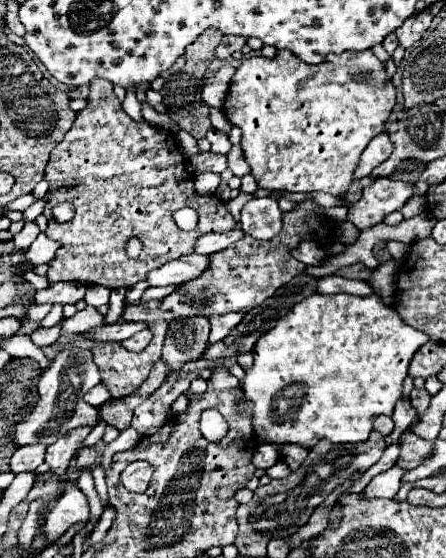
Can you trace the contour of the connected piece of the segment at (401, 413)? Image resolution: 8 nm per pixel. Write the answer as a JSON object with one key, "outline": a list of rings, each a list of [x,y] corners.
{"outline":[[[403,397],[403,399],[399,401],[399,407],[395,407],[395,411],[393,411],[393,415],[391,415],[391,419],[393,419],[395,427],[391,434],[384,437],[386,447],[391,445],[392,442],[398,440],[401,435],[401,431],[403,431],[403,429],[407,429],[407,427],[411,425],[413,417],[415,417],[415,409],[411,407],[409,397]]]}

